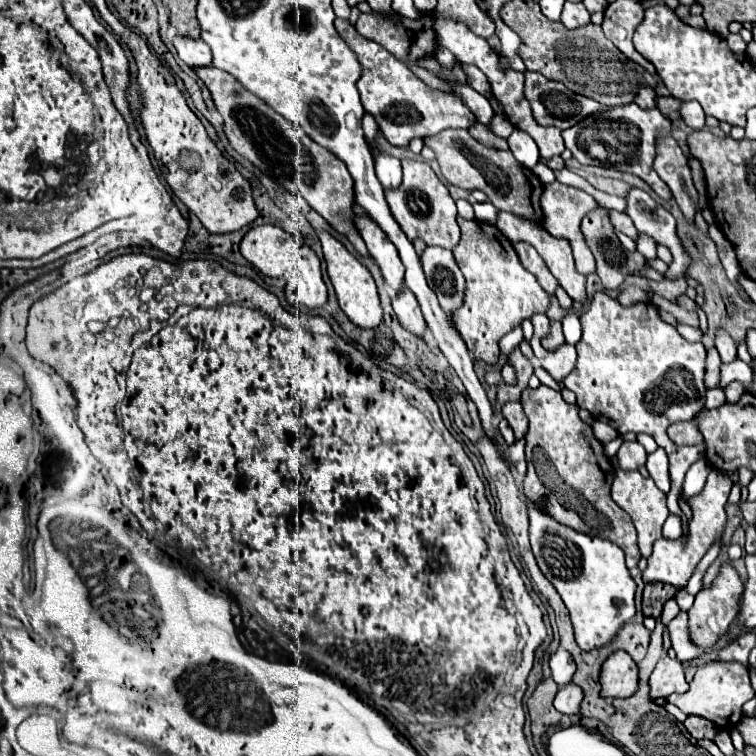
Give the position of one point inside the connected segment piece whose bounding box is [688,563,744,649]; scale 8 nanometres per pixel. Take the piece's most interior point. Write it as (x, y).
(713, 610)

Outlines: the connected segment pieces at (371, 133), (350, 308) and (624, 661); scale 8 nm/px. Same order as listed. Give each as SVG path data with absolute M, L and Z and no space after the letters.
M364 113L364 119L362 119L362 129L364 129L364 135L366 135L368 143L372 143L372 141L374 141L374 137L376 137L378 125L376 125L376 121L374 121L374 117L372 117L370 113Z
M322 231L320 235L320 243L322 243L322 251L324 251L324 259L326 259L326 267L328 267L328 277L336 289L336 297L338 297L338 305L340 309L348 315L348 319L362 327L362 329L372 329L378 327L382 323L382 303L380 303L380 295L378 295L378 287L370 275L370 271L340 243L336 241L328 231Z
M616 651L612 653L600 673L600 683L602 683L602 697L632 697L638 691L638 665L626 651Z

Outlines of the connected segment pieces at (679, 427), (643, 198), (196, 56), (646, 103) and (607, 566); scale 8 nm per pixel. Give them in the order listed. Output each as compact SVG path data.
M676 422L668 427L668 437L672 439L674 445L684 447L684 445L700 445L702 443L702 433L698 427L694 427L694 422Z
M632 187L624 195L626 201L626 215L634 221L634 227L640 233L650 235L656 243L662 243L670 247L674 261L670 263L670 269L666 277L678 277L688 267L688 255L684 253L680 239L676 235L676 219L670 211L666 211L662 205L658 205L646 191Z
M174 37L174 47L178 51L178 57L188 67L208 67L212 65L212 53L210 47L202 39L186 39L186 37Z
M642 87L634 99L634 103L642 105L644 109L654 109L656 107L656 93L650 87Z
M534 503L526 505L530 515L530 543L534 557L544 577L556 587L566 603L578 645L582 651L592 651L610 643L622 625L636 613L636 583L624 563L624 551L608 539L582 535L578 531L570 531L570 527L554 523L554 519L546 519L546 515L542 515Z

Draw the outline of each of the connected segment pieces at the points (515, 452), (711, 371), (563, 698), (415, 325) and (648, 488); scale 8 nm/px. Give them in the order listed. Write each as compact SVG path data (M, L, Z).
M518 439L514 445L510 445L508 451L508 461L512 463L512 467L516 469L516 479L518 483L522 483L524 475L526 475L526 459L524 459L524 439Z
M710 349L708 351L708 359L706 359L706 387L720 387L720 367L722 367L722 359L718 355L718 349Z
M570 683L570 685L566 685L566 687L562 687L560 691L558 691L558 695L556 695L556 699L554 699L554 707L560 711L560 713L564 713L564 715L568 715L568 717L572 717L572 715L580 715L580 701L582 701L582 689L578 687L578 685L574 685L574 683Z
M404 289L402 293L398 293L392 301L392 307L394 307L394 313L400 321L400 325L410 331L412 335L416 337L422 337L426 333L426 321L424 321L424 315L418 307L418 301L414 299L412 291L410 289Z
M618 471L612 483L612 499L632 517L634 527L638 531L638 547L642 557L648 558L653 543L662 538L662 525L668 517L666 495L654 485L652 477L642 477L638 471Z

